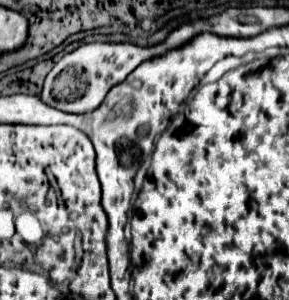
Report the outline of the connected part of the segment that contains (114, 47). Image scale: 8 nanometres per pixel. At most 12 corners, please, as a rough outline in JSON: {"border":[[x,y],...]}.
{"border":[[177,28],[155,46],[91,42],[63,56],[105,100],[141,62],[183,44]]}

